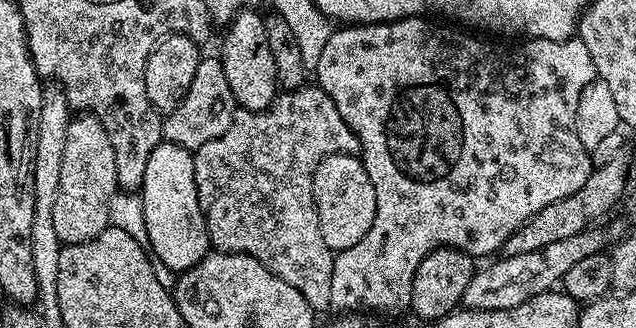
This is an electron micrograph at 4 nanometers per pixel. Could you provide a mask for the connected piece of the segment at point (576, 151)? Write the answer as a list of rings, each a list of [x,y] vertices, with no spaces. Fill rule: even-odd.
[[[417,17],[389,23],[344,25],[333,30],[331,37],[326,41],[326,49],[322,49],[322,57],[318,57],[318,65],[314,68],[314,79],[316,75],[315,82],[326,93],[326,97],[330,97],[334,105],[338,105],[338,113],[342,113],[342,121],[346,121],[346,125],[350,125],[350,129],[358,137],[359,158],[370,177],[370,185],[374,185],[376,194],[374,225],[370,225],[370,233],[366,233],[366,237],[362,237],[358,245],[350,245],[350,249],[335,252],[334,277],[330,277],[330,301],[333,312],[407,312],[412,301],[414,273],[418,265],[422,265],[424,258],[434,249],[456,247],[473,257],[492,254],[495,256],[503,248],[504,242],[531,215],[538,213],[538,209],[550,205],[553,201],[562,201],[562,197],[570,197],[570,193],[578,193],[578,189],[582,189],[582,185],[586,185],[586,181],[592,175],[594,164],[591,154],[582,145],[576,132],[578,97],[582,97],[582,89],[586,89],[586,85],[590,85],[590,81],[596,78],[594,60],[591,59],[584,42],[579,37],[562,41],[527,37],[519,41],[496,41],[500,43],[491,43],[488,39],[491,38],[481,37],[479,34],[469,33],[467,30],[457,29],[440,21],[433,21],[428,17]]]

